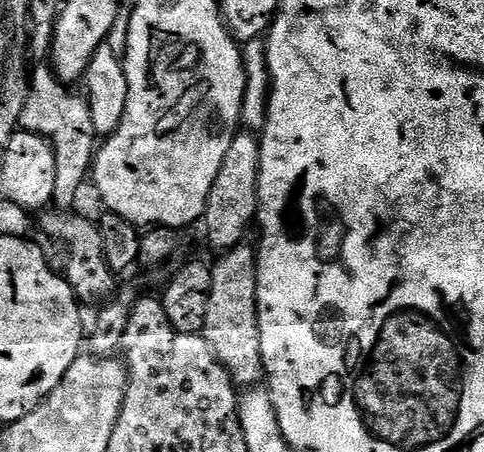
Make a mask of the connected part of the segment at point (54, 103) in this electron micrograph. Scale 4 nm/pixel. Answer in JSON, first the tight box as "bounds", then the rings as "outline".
{"bounds":[20,65,99,209],"outline":[[[41,65],[32,72],[29,84],[29,100],[23,105],[20,130],[43,137],[53,146],[55,153],[55,193],[52,206],[57,209],[73,209],[81,186],[87,183],[93,170],[93,160],[99,150],[99,136],[91,122],[89,100],[84,94],[76,95],[73,89],[62,83],[52,66]]]}

